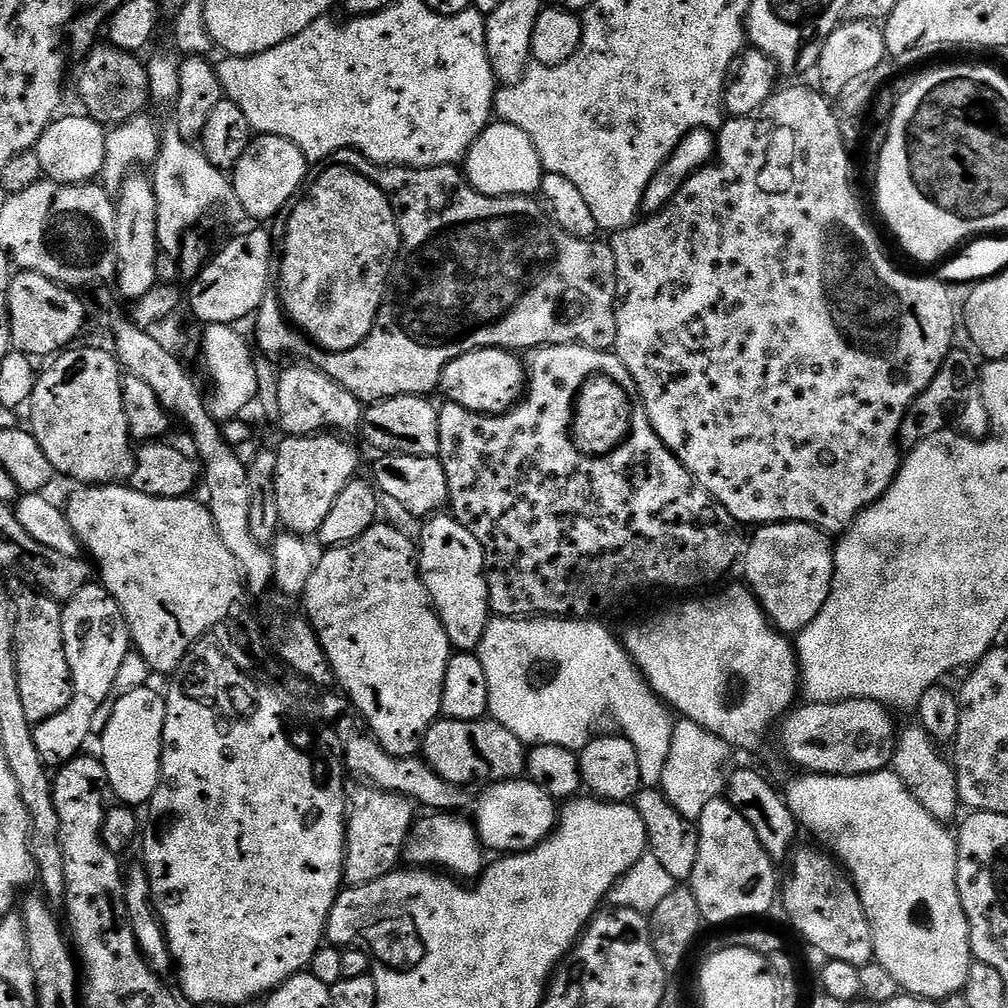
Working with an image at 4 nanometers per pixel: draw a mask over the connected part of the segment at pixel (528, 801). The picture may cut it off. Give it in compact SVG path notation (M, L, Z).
M527 778L492 782L476 800L474 827L480 843L489 853L529 852L556 831L558 804L542 786Z

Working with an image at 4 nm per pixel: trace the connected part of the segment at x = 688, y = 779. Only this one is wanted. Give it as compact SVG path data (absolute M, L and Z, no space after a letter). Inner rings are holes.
M682 718L678 722L672 727L670 753L659 787L681 816L696 822L706 806L725 791L728 777L726 764L732 754L732 747L693 720Z

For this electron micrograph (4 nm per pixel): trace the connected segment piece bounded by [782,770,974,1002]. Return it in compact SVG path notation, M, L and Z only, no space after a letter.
M891 770L872 772L869 776L796 775L800 776L794 777L789 782L788 789L783 789L782 795L788 801L788 809L794 814L797 825L803 831L805 828L806 831L813 832L821 840L819 843L839 861L844 871L851 876L852 884L858 890L860 901L866 910L866 918L870 922L874 934L875 963L886 966L886 970L890 970L891 976L894 977L894 982L898 982L898 986L907 995L918 996L921 1000L939 1002L946 999L950 994L963 992L966 974L970 974L970 966L974 961L970 950L968 919L962 910L962 902L958 894L958 882L956 881L956 836L953 833L948 833L944 829L947 827L941 821L930 818L930 814L926 814L926 810L922 810L922 806L918 806L918 802L914 802L914 794L910 794L910 790L906 790L906 786L900 781L900 777Z

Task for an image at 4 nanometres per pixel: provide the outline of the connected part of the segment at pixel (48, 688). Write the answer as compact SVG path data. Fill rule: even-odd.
M43 594L32 595L36 596L24 596L14 604L16 662L22 707L33 725L38 725L45 717L58 715L70 702L72 675L62 642L61 605Z

